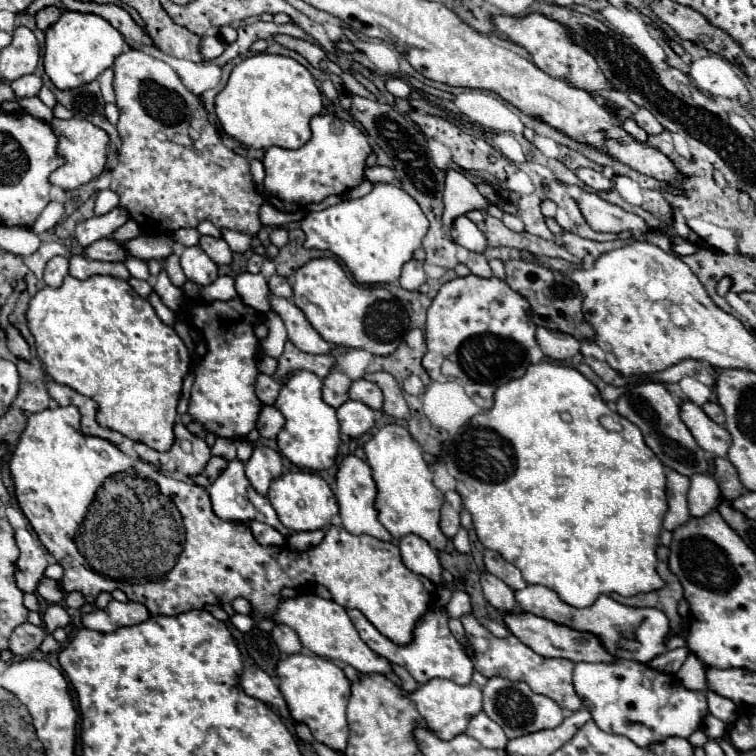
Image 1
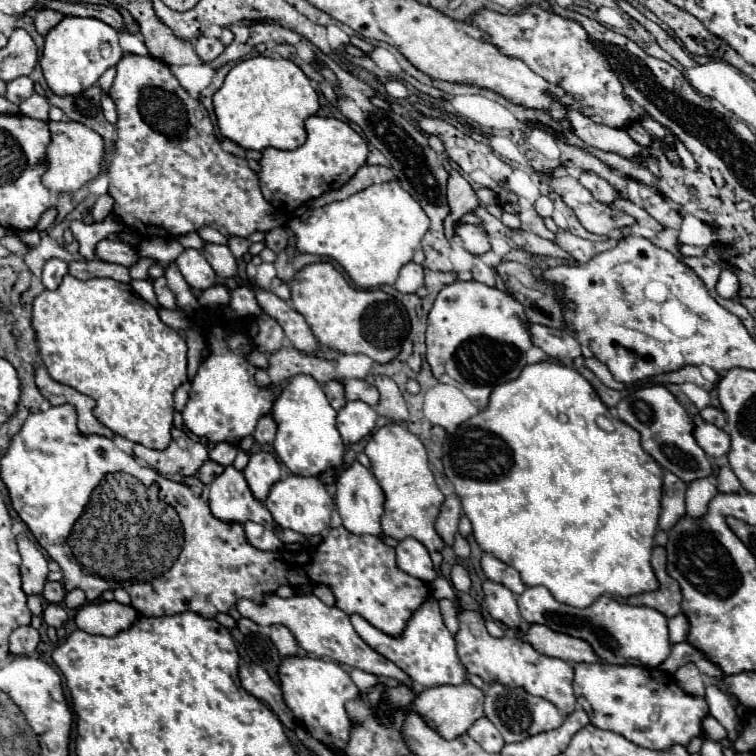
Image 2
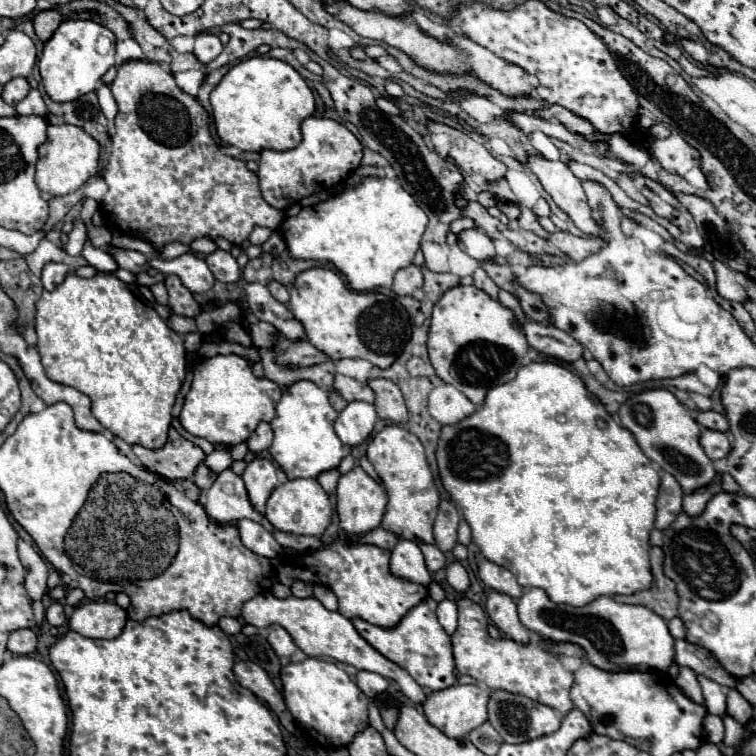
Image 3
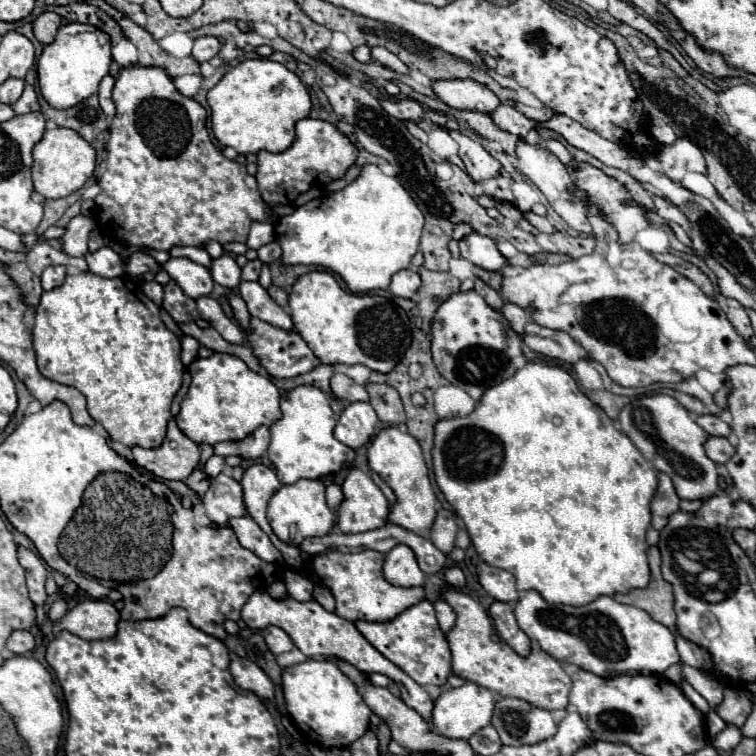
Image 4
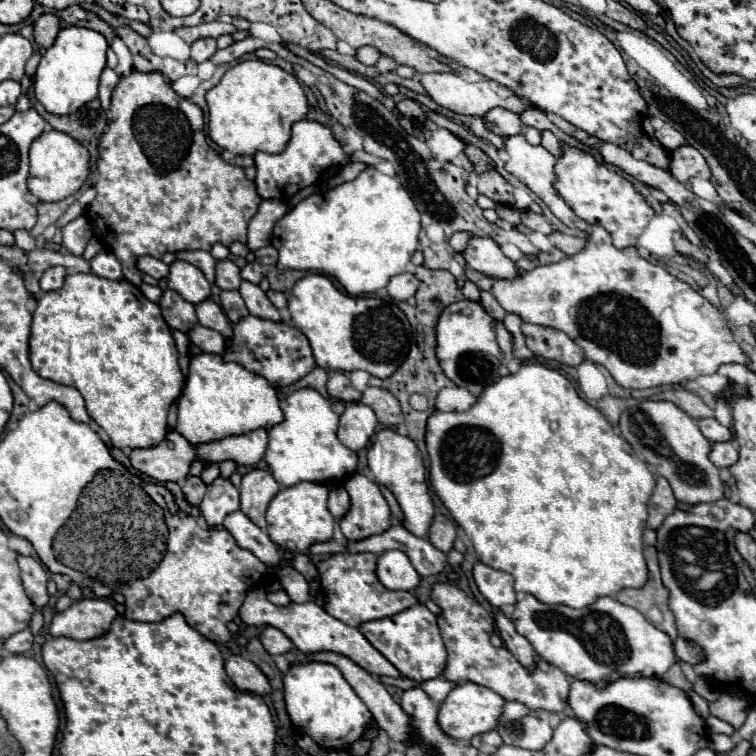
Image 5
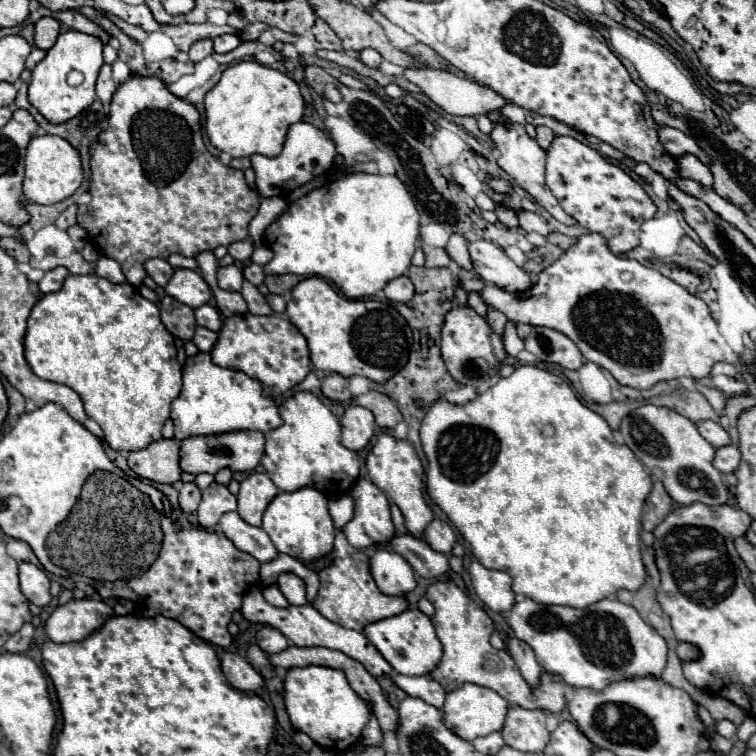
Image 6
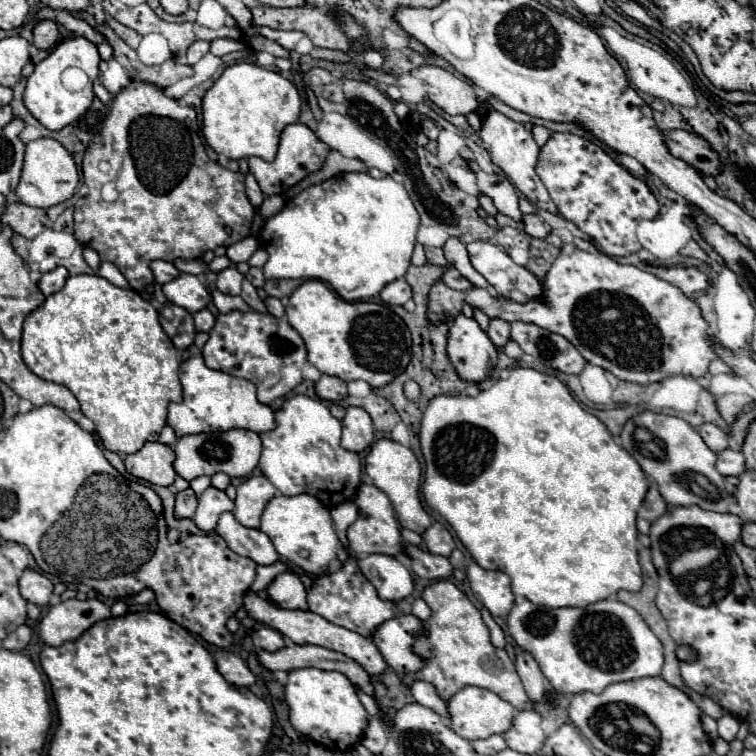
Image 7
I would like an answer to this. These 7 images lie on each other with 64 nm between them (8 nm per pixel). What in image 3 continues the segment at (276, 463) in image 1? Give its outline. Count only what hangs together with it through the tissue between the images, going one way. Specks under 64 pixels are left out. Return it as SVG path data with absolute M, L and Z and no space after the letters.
M256 458L244 470L242 480L246 484L246 490L248 490L248 496L250 496L250 502L254 504L254 508L264 512L264 504L266 504L270 492L280 484L276 466L268 458Z

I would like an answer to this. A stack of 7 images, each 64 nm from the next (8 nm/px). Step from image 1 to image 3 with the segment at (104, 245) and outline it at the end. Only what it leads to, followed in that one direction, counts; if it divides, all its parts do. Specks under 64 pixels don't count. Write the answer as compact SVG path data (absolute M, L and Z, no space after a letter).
M108 246L104 248L120 268L132 272L132 274L140 274L146 270L146 258L144 254L136 252L136 250L124 250L124 248L118 248L118 246Z

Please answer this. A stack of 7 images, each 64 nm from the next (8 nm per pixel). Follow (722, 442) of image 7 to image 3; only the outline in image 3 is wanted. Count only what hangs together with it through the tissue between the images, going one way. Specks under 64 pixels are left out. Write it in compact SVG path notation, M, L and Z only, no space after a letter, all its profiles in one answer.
M706 410L706 412L698 412L698 424L704 428L712 428L712 430L720 430L726 432L728 430L728 420L724 414L714 412L714 410Z

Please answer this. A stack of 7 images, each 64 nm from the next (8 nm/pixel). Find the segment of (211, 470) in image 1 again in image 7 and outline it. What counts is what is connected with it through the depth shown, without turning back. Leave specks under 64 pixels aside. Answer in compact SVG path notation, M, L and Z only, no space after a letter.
M190 488L178 492L176 494L176 516L192 518L196 512L196 504L198 504L198 496L194 496L194 492L190 492Z

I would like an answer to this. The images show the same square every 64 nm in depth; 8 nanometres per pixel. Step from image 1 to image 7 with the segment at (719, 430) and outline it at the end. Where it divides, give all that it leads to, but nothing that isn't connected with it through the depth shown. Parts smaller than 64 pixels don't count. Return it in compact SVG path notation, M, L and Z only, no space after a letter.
M726 448L718 452L718 462L716 468L722 476L740 476L744 472L744 456L738 450Z

